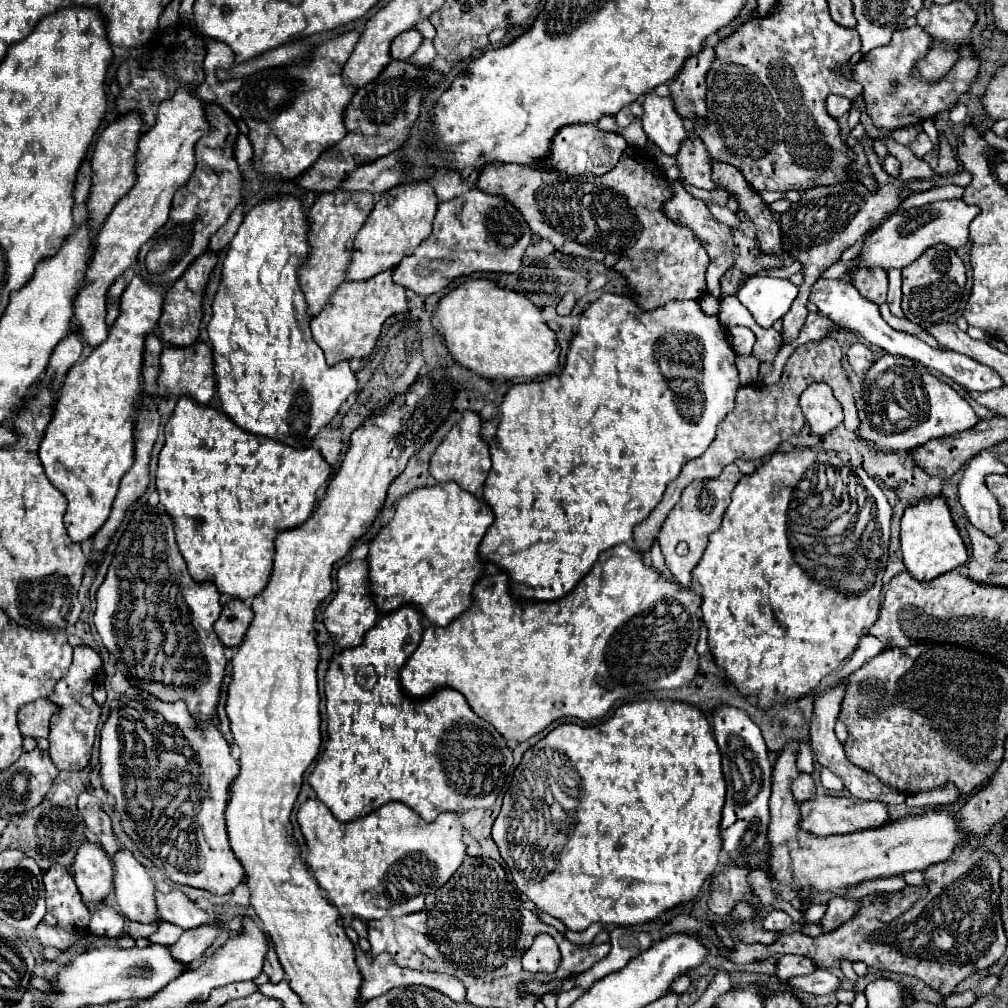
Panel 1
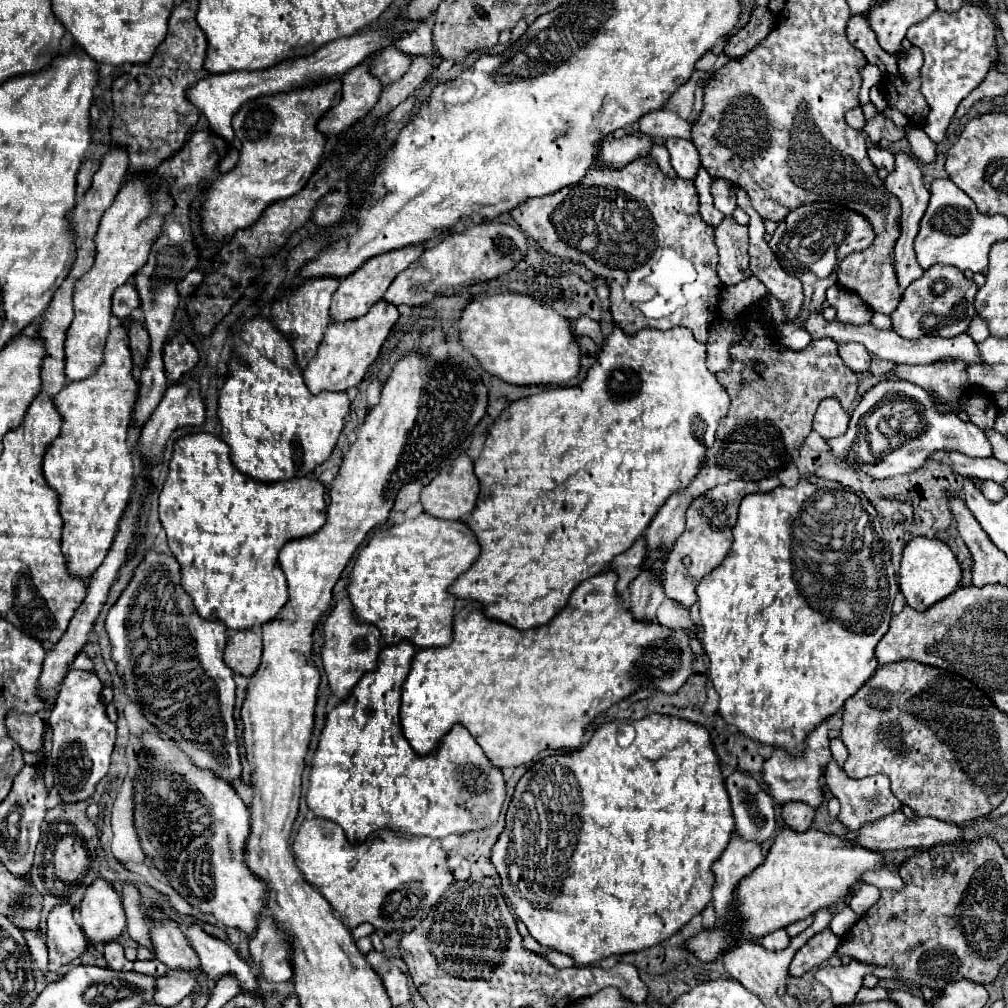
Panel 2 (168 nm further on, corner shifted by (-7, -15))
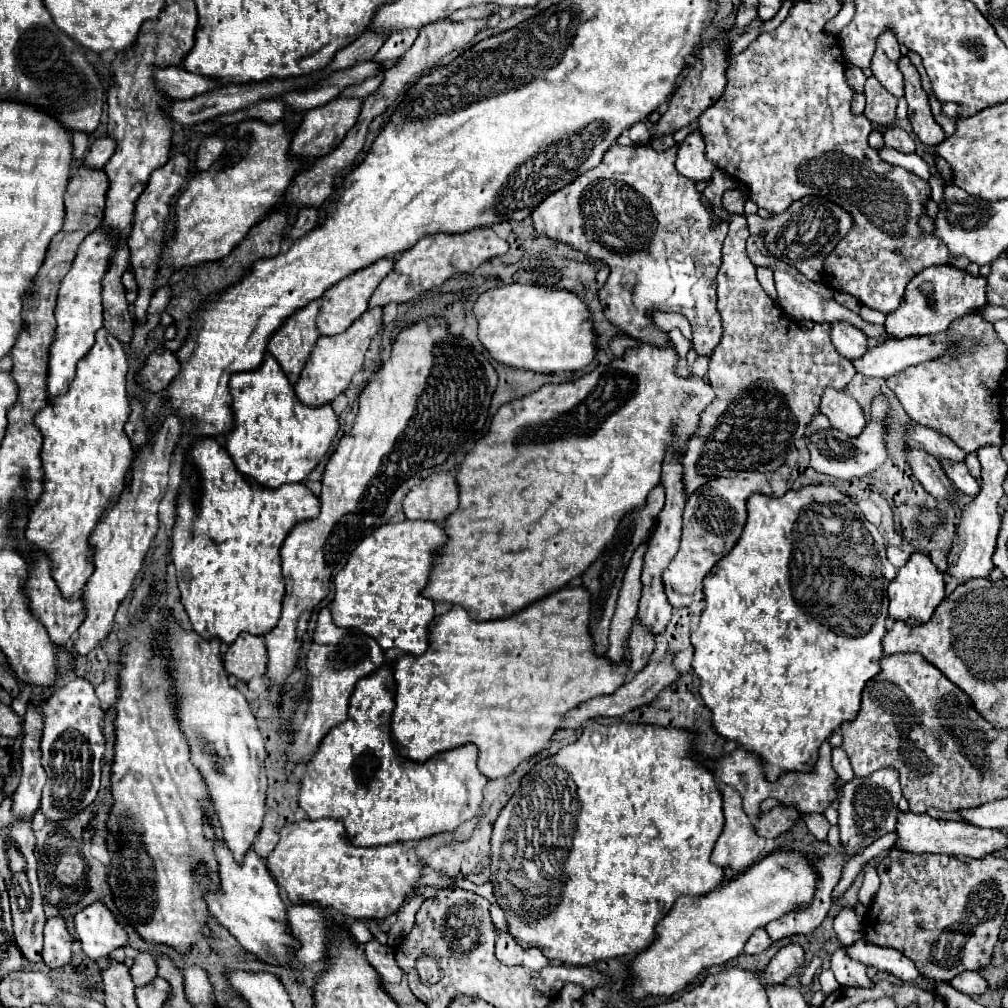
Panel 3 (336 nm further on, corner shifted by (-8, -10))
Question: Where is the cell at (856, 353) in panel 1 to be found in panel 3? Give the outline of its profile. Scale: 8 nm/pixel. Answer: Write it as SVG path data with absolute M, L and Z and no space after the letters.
M838 321L838 323L832 323L832 343L836 347L836 351L840 355L844 355L846 359L858 359L858 355L864 355L866 351L866 335L854 327L852 323L848 321Z

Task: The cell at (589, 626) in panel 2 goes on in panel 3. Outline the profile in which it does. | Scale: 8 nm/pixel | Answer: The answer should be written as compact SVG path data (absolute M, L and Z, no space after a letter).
M562 587L558 591L554 591L552 595L534 601L532 605L528 605L526 609L518 611L516 615L508 617L508 619L498 619L498 621L472 621L468 617L468 613L462 607L452 607L448 613L436 617L430 623L430 641L428 641L428 649L424 655L402 655L400 659L396 659L392 663L394 669L394 711L392 711L392 719L390 719L390 735L392 735L392 743L398 749L398 755L424 763L428 761L432 755L436 753L444 753L450 751L454 747L462 747L466 743L474 743L478 747L478 771L488 777L488 779L498 779L498 777L508 777L514 767L518 767L518 763L522 759L530 759L534 757L546 743L552 741L558 723L562 721L562 717L566 715L566 711L574 709L578 703L584 703L588 699L594 697L602 697L602 695L612 695L626 679L628 673L628 661L614 665L610 663L606 657L598 657L594 655L594 651L590 651L590 633L586 631L586 619L590 615L590 607L588 601L590 595L586 595L586 591L582 591L582 587Z

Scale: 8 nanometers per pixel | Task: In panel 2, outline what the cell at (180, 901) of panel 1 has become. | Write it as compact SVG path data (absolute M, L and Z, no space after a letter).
M197 922L189 924L185 938L189 946L197 952L207 978L219 980L223 974L233 972L239 978L245 992L259 992L257 976L253 974L249 964L243 958L239 958L239 954L229 942L205 932L203 926Z

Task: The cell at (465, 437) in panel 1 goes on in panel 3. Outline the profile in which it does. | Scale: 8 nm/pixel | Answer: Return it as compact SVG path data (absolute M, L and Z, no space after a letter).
M434 473L420 485L412 487L402 501L406 519L424 519L442 523L458 507L458 485L452 473Z

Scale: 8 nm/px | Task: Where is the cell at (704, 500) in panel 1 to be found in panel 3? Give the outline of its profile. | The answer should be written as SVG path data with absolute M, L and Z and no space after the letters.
M738 473L738 477L712 479L694 491L684 507L684 525L682 525L682 541L680 549L670 561L670 565L662 571L662 583L672 607L688 607L694 601L702 601L702 579L708 571L732 551L736 541L742 535L746 525L746 501L752 493L772 495L770 483L762 473Z

